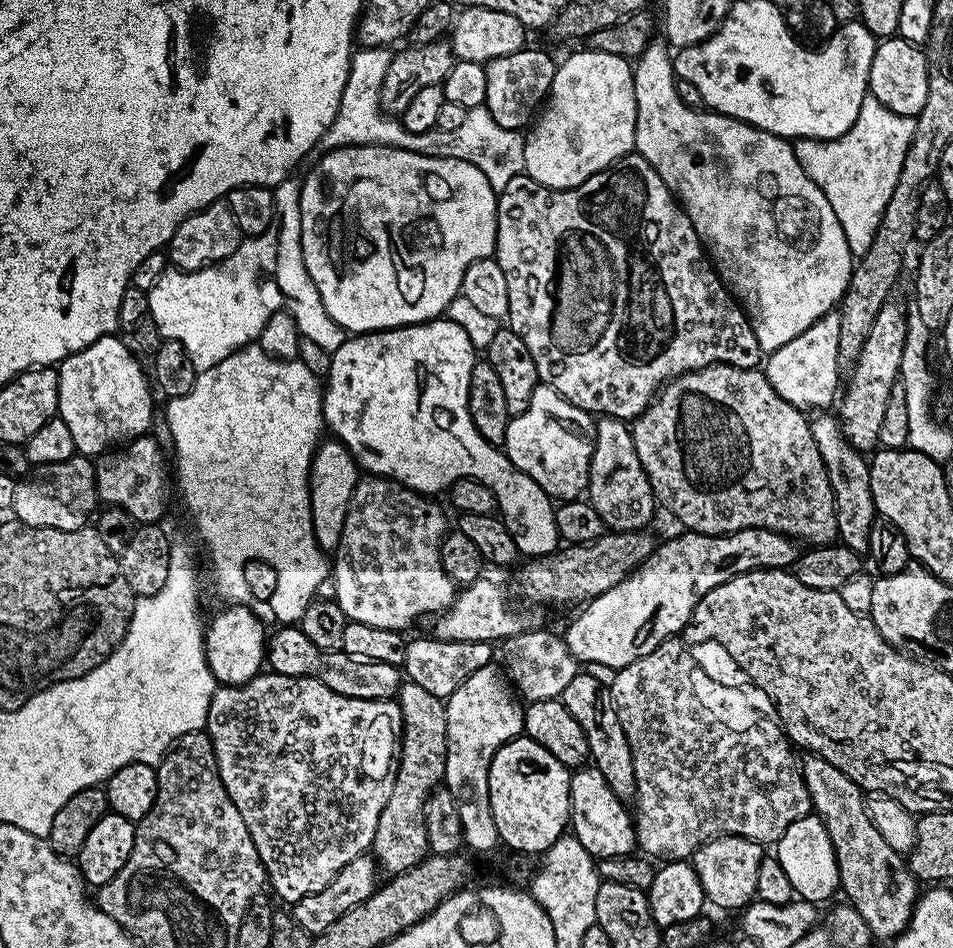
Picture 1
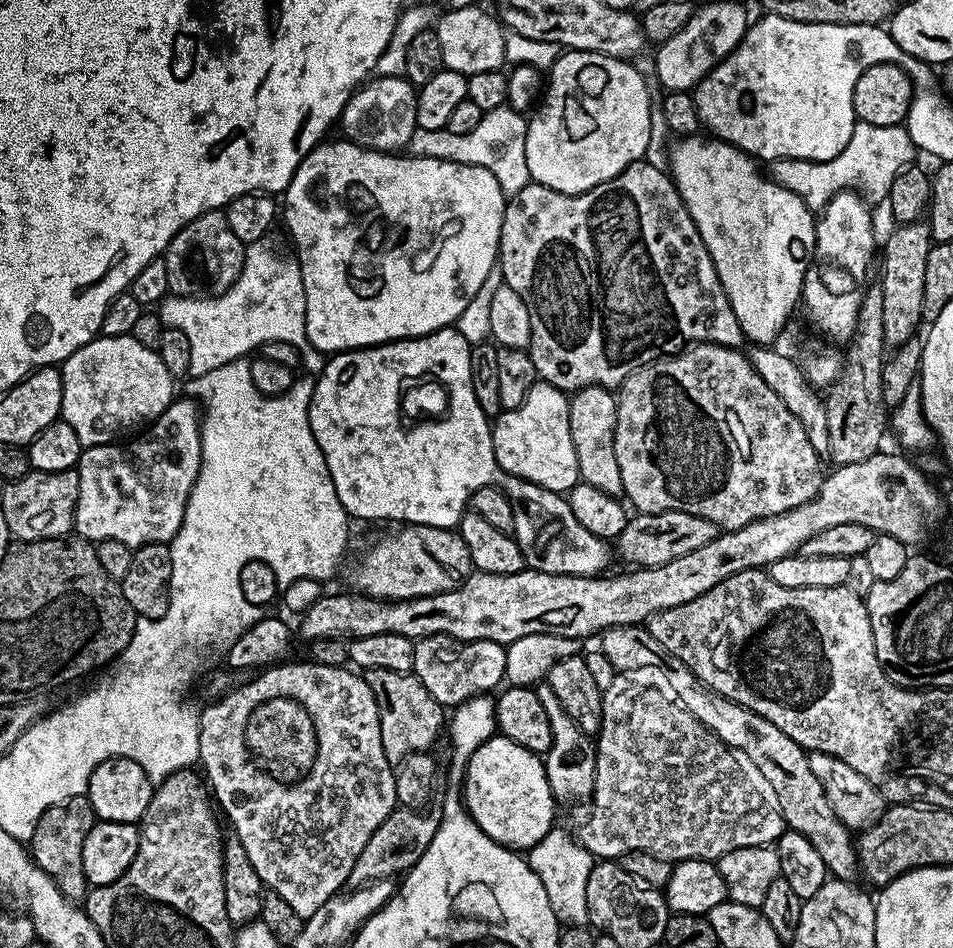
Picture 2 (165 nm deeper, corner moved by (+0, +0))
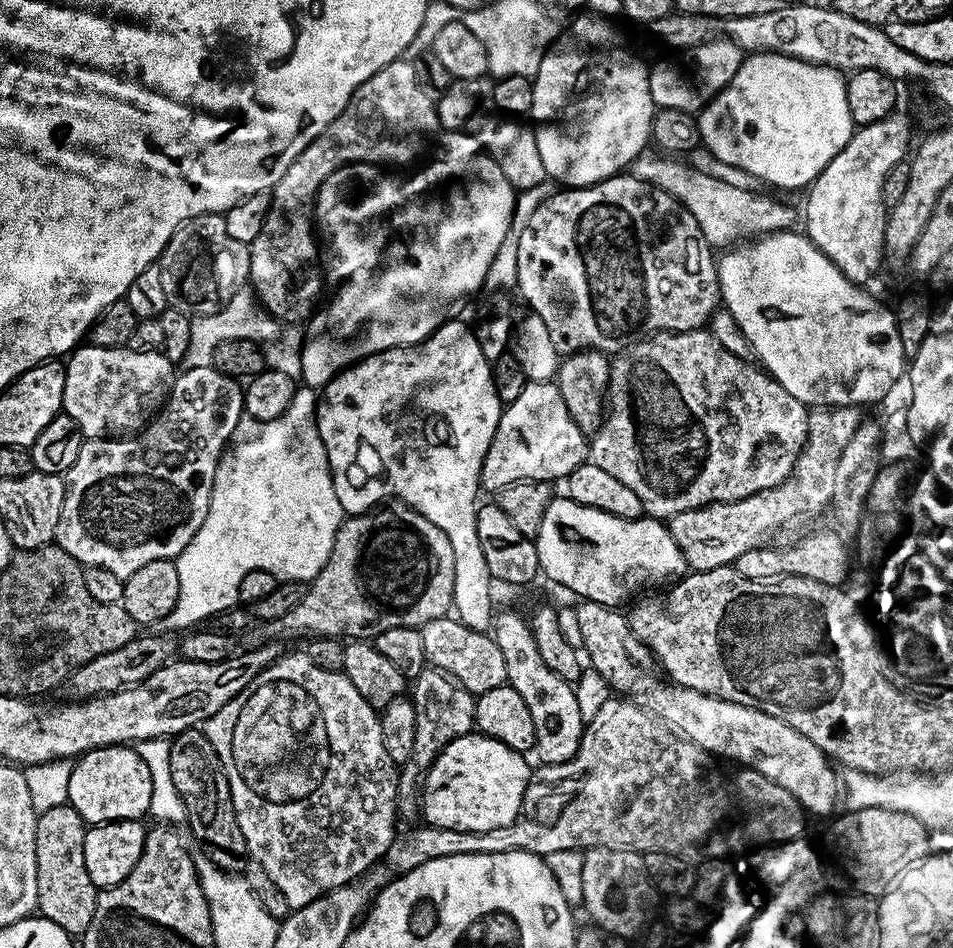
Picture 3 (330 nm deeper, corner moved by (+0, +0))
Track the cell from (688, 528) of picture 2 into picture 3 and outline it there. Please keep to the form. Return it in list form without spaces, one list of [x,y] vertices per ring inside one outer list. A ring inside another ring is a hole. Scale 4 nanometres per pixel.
[[[816,406],[808,413],[808,440],[804,444],[802,454],[798,454],[798,462],[794,462],[794,470],[778,486],[770,486],[770,490],[762,490],[758,494],[750,494],[750,498],[742,498],[734,502],[707,504],[694,510],[686,510],[682,514],[674,514],[666,524],[668,533],[678,544],[678,550],[684,555],[684,563],[693,572],[705,572],[725,566],[735,565],[738,554],[746,554],[746,550],[759,548],[771,532],[779,530],[783,524],[791,520],[800,520],[803,516],[812,516],[829,507],[834,494],[834,470],[838,466],[838,454],[842,454],[846,442],[854,438],[854,430],[862,422],[861,409],[856,406],[834,408]]]

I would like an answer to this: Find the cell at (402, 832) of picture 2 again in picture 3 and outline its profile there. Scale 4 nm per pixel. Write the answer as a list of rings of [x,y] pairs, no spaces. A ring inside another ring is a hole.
[[[429,666],[415,676],[410,684],[410,701],[415,715],[414,746],[408,760],[399,769],[396,782],[396,810],[408,820],[417,819],[424,773],[430,770],[434,758],[438,758],[454,738],[462,738],[473,731],[476,723],[476,696],[437,668]]]

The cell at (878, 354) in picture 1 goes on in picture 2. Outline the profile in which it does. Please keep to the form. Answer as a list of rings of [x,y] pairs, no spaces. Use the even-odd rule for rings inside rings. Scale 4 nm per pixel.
[[[923,219],[914,221],[912,224],[901,224],[888,236],[888,241],[883,241],[884,261],[880,264],[880,277],[878,283],[882,290],[882,330],[884,331],[885,345],[895,346],[905,344],[907,340],[913,339],[915,330],[922,324],[922,294],[926,286],[926,258],[933,246],[932,225]]]

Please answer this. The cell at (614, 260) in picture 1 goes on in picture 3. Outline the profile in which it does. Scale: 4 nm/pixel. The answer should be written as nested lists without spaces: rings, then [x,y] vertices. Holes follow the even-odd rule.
[[[617,174],[603,180],[601,184],[589,184],[586,188],[569,187],[567,190],[553,191],[552,196],[546,198],[542,206],[538,206],[538,210],[534,210],[526,230],[522,230],[522,239],[518,241],[516,288],[521,298],[532,307],[529,308],[531,315],[546,322],[546,330],[550,330],[550,342],[554,342],[554,350],[559,352],[561,357],[572,356],[585,350],[615,354],[658,332],[694,332],[703,329],[722,304],[720,283],[716,274],[717,263],[714,249],[706,242],[698,222],[694,222],[694,214],[690,214],[686,206],[682,206],[670,194],[666,194],[666,190],[647,184],[636,176]]]

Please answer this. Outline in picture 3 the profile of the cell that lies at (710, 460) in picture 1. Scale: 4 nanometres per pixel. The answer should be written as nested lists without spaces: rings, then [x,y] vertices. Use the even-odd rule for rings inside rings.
[[[711,331],[658,332],[615,353],[610,363],[612,369],[608,379],[604,420],[600,423],[600,429],[591,437],[588,444],[588,456],[591,464],[602,466],[606,474],[630,486],[630,490],[638,494],[644,511],[649,517],[671,518],[674,514],[682,514],[686,510],[694,510],[707,504],[721,504],[750,498],[750,494],[758,494],[762,490],[770,490],[770,486],[778,486],[794,470],[794,462],[798,462],[798,454],[802,454],[804,444],[808,440],[809,409],[802,402],[798,402],[794,394],[786,394],[784,387],[773,376],[769,376],[763,368],[730,354],[726,346],[722,346],[712,337]]]

